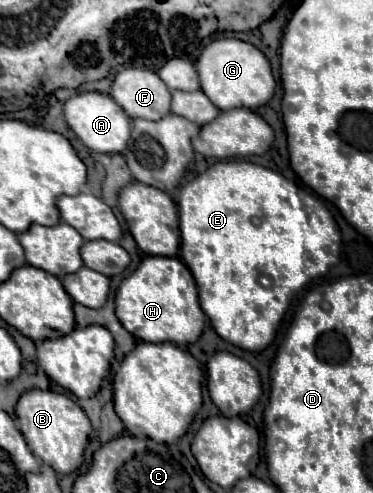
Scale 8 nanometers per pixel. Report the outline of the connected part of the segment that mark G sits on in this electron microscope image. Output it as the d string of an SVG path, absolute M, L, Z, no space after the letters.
M222 38L208 44L196 62L196 72L202 92L206 92L206 96L214 100L214 106L222 112L230 108L258 110L260 106L268 104L276 88L266 56L252 44L234 38Z

